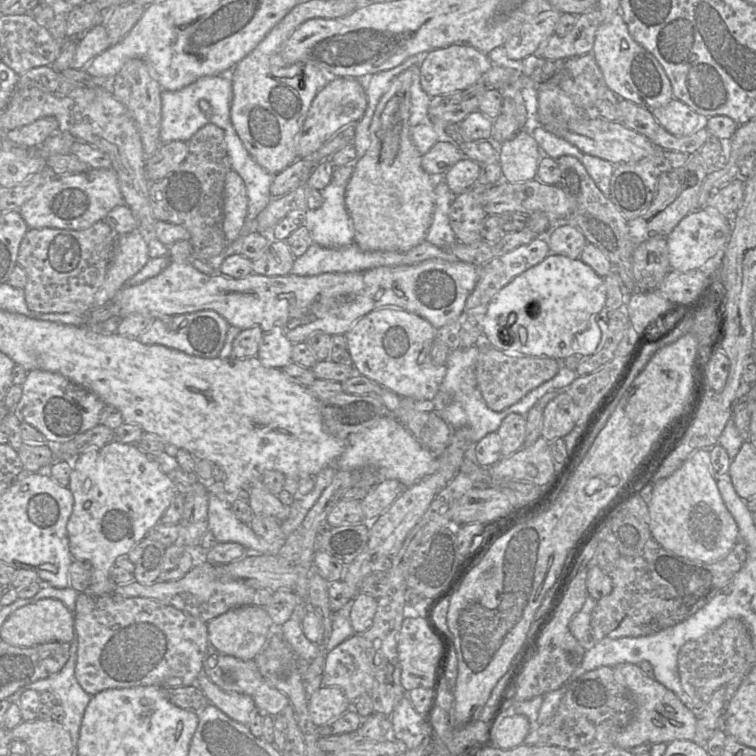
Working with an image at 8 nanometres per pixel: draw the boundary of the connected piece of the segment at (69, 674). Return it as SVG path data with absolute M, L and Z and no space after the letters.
M75 637L70 642L70 657L59 672L25 685L6 698L10 703L17 702L20 695L28 689L36 690L39 693L43 691L53 693L64 709L65 717L61 723L71 736L72 747L77 747L83 715L92 697L85 692L75 677L77 648L78 642Z

